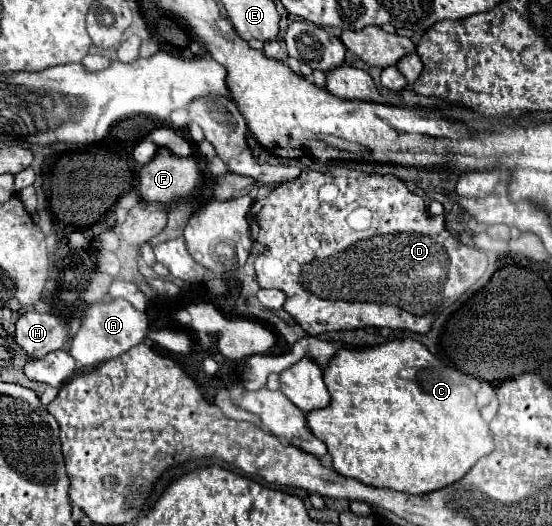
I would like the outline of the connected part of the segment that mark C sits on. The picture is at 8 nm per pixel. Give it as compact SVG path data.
M394 339L394 341L386 341L380 345L364 345L364 347L342 347L322 369L324 375L324 383L328 387L330 393L330 405L324 409L314 409L306 415L306 423L308 429L314 433L314 437L318 437L320 441L326 443L328 453L332 457L332 467L344 475L344 477L352 477L358 479L366 485L372 487L388 487L388 489L396 489L396 491L404 491L404 493L412 493L412 495L420 495L420 493L430 493L434 489L440 489L442 485L450 485L454 481L458 481L480 457L488 455L494 449L494 441L490 435L488 425L482 421L480 411L476 407L476 397L474 393L468 389L468 385L462 381L460 371L446 367L438 357L434 357L420 341L416 339Z

